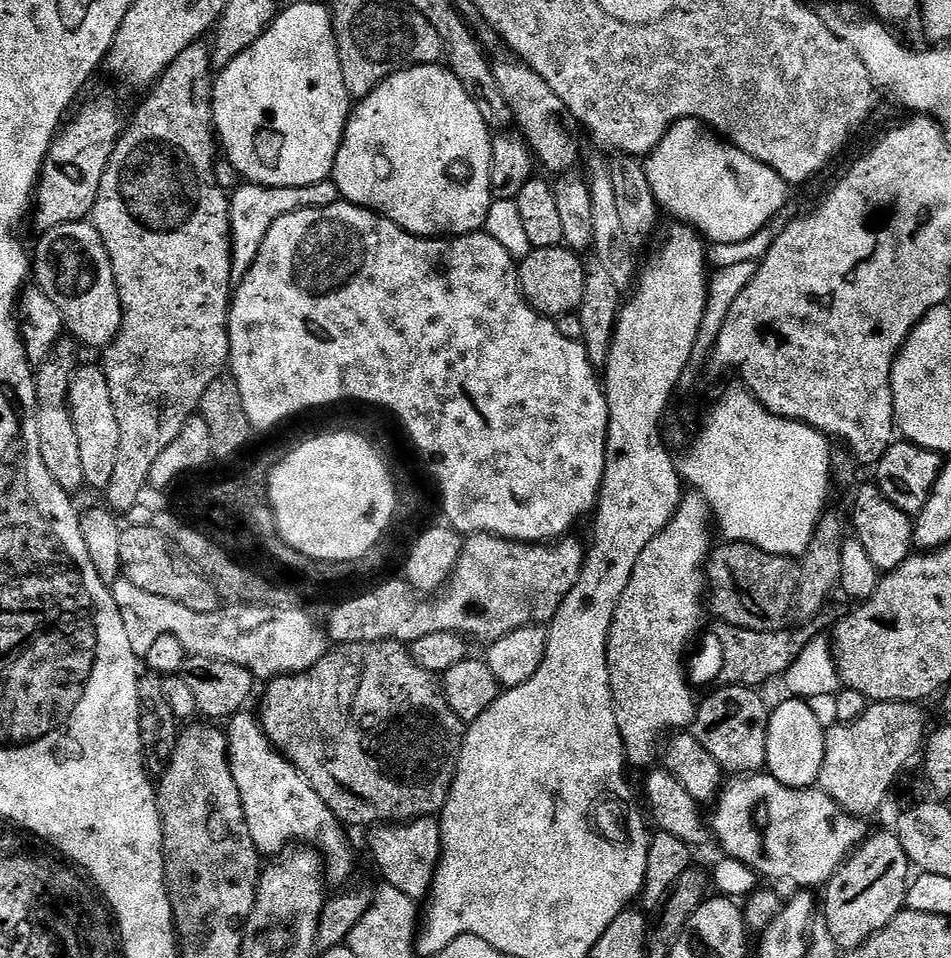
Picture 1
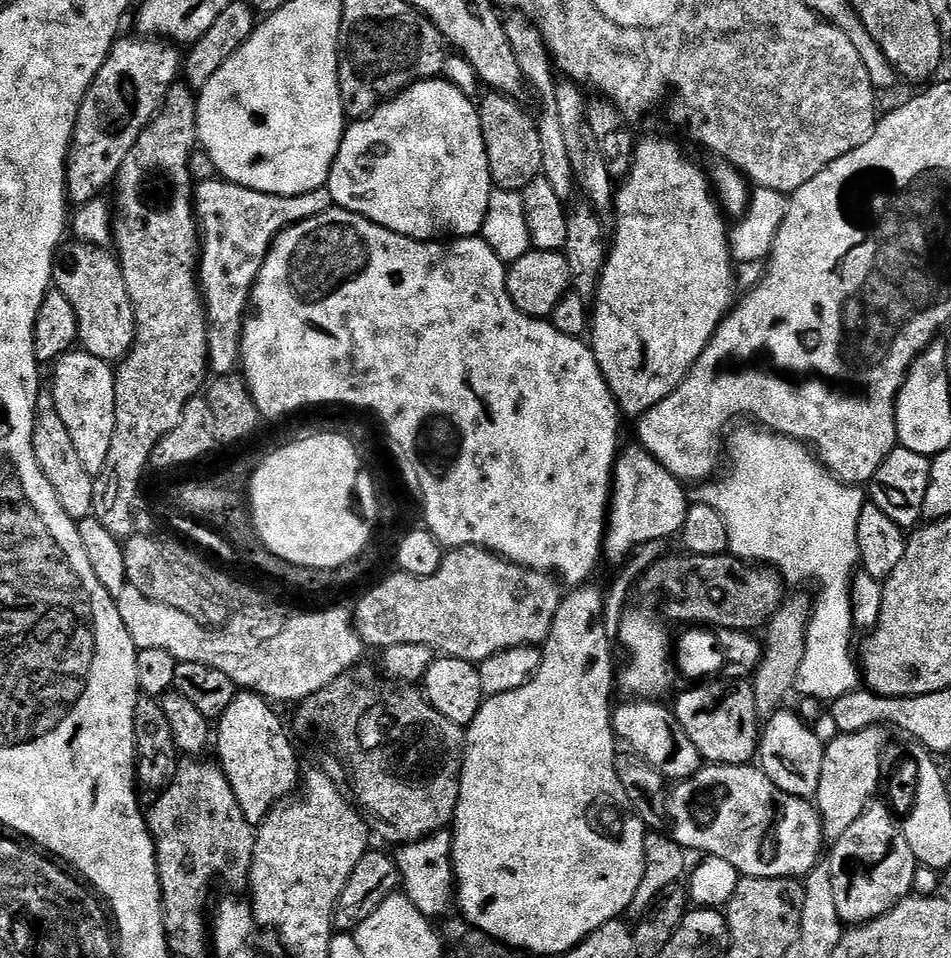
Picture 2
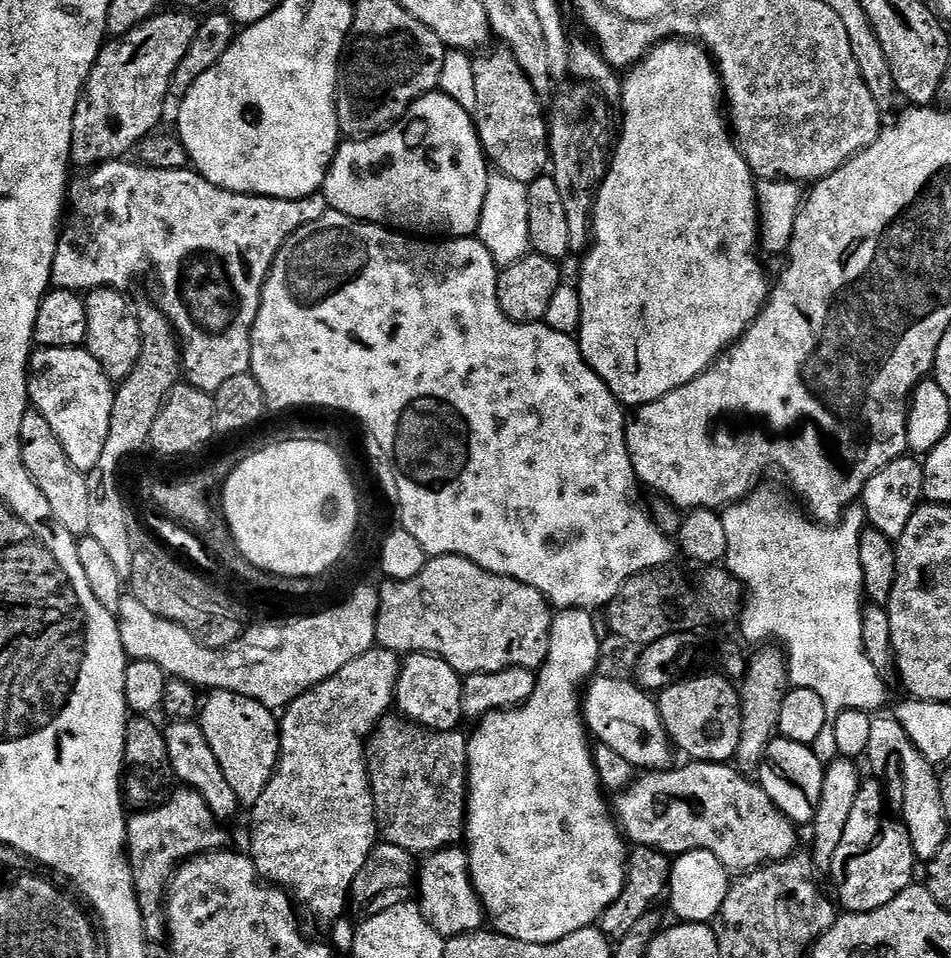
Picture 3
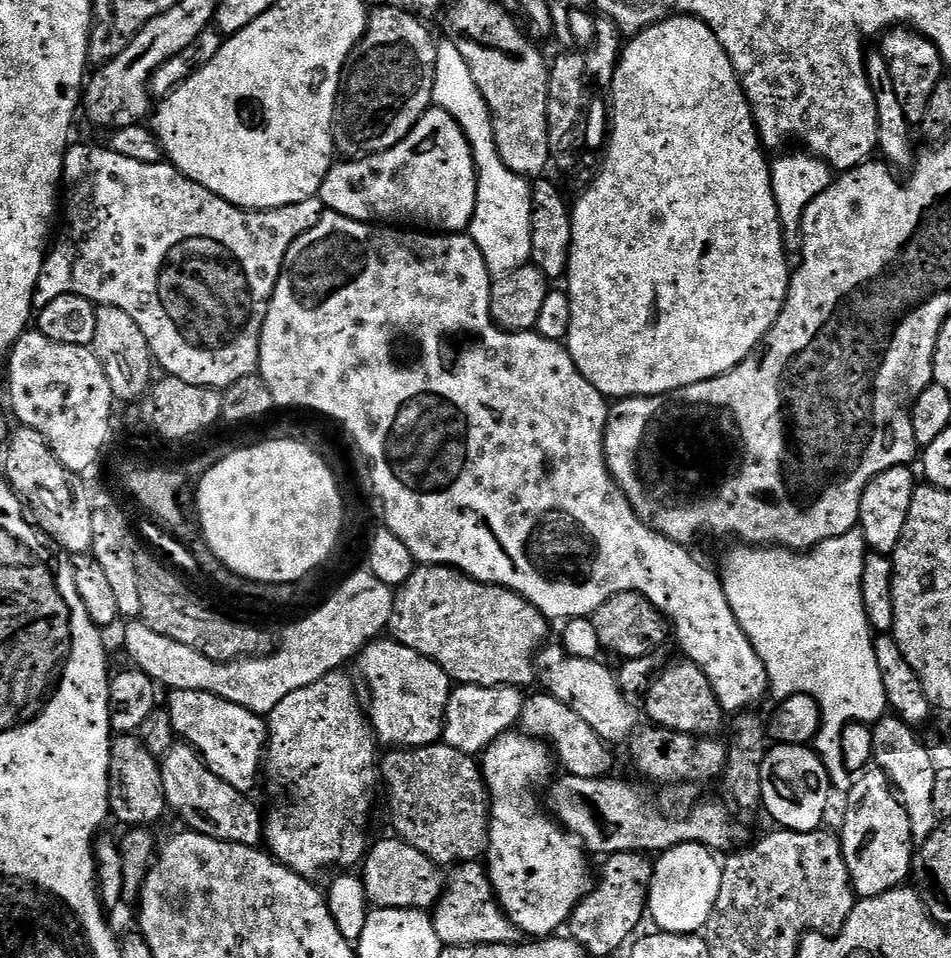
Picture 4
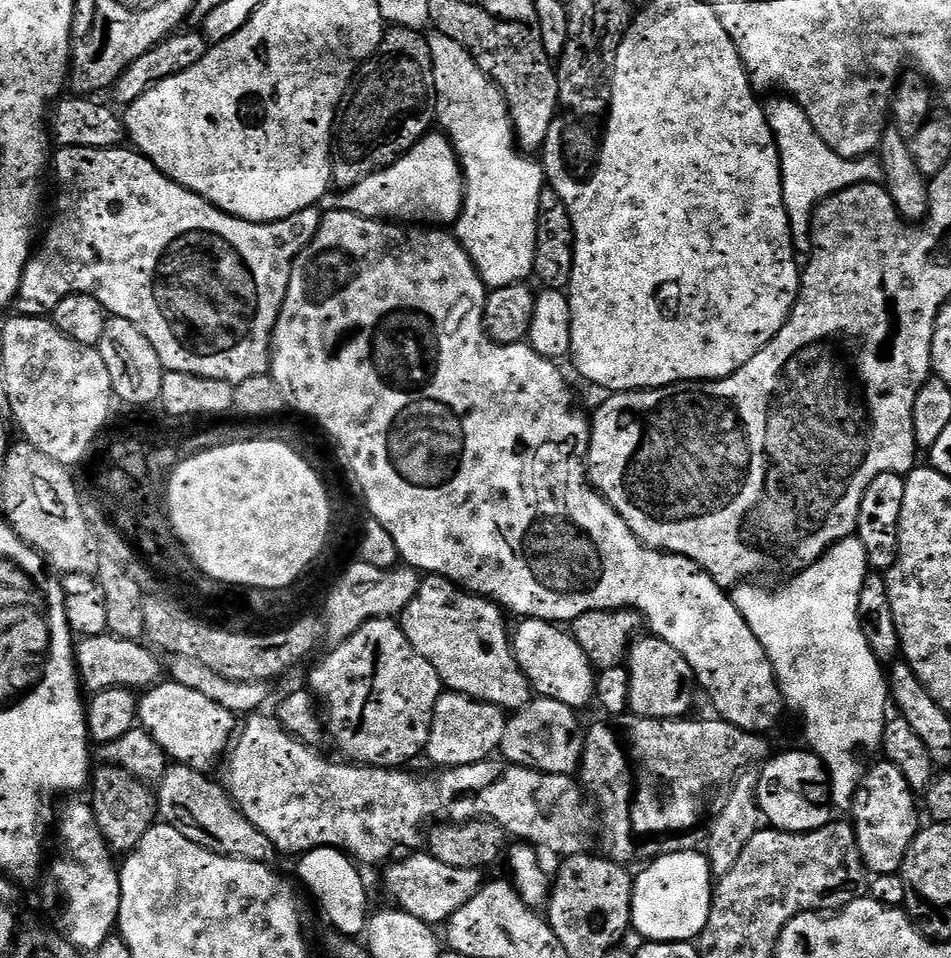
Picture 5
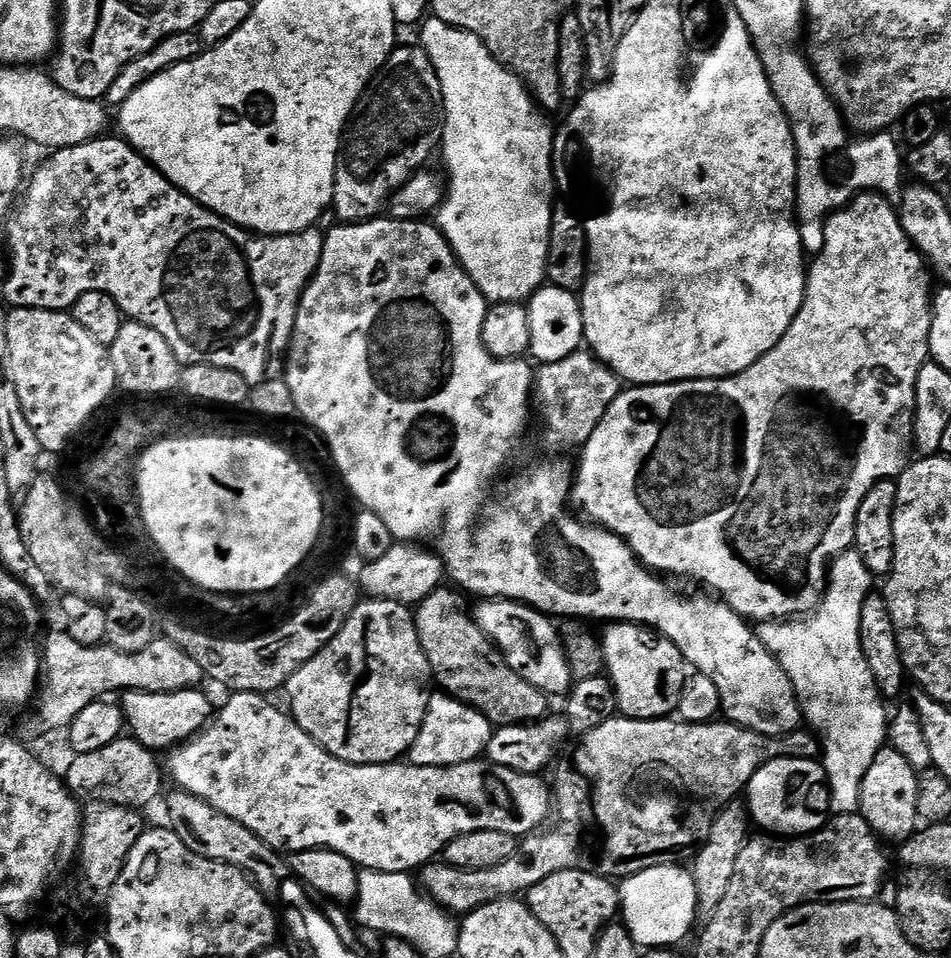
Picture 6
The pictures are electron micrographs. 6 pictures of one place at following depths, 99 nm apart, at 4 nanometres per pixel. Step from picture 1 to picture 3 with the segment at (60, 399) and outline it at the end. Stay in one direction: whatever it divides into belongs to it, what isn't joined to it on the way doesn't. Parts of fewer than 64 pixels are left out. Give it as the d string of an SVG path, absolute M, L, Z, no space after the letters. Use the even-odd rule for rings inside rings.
M30 410L26 418L22 418L20 431L22 446L22 462L30 474L30 478L46 494L46 502L50 502L52 519L61 524L74 537L88 535L90 530L90 490L85 473L78 471L66 458L66 450L62 450L62 442L58 442L58 434L50 430L50 422L42 418L42 414Z

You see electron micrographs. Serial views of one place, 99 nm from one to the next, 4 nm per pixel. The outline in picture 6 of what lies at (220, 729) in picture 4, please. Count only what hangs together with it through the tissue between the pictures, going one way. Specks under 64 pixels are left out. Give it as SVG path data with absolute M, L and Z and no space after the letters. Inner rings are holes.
M199 687L178 690L177 692L125 692L122 696L122 707L124 710L124 722L131 739L137 740L142 746L152 749L160 754L165 750L171 750L191 740L197 732L204 731L214 716L214 707L208 701L208 696L200 692Z

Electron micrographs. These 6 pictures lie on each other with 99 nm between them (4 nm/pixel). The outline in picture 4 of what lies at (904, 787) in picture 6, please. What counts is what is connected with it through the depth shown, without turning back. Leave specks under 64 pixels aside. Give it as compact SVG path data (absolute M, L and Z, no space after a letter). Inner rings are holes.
M872 766L853 779L846 793L848 809L844 812L844 829L839 829L840 842L844 846L844 861L852 879L852 891L857 897L881 896L891 888L901 887L909 879L912 871L914 841L910 830L910 818L906 818L904 804L892 786L890 779L880 768Z

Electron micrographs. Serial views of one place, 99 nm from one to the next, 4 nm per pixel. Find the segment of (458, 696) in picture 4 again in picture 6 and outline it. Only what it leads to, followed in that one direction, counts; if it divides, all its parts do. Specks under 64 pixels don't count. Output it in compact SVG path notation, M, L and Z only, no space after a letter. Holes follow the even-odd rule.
M436 690L428 698L428 709L422 722L422 730L418 730L418 738L414 738L414 746L408 752L407 759L418 766L435 768L479 760L487 753L493 731L494 726L484 713L462 703L461 700L456 700L443 690Z

